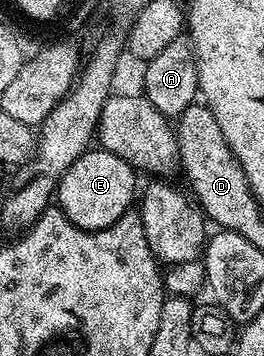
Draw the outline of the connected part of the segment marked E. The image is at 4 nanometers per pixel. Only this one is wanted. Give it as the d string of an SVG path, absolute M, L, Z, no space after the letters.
M89 149L73 161L70 169L66 169L56 186L54 199L60 212L75 227L81 227L83 231L101 231L114 225L118 217L133 210L138 199L136 178L136 168L122 161L122 157L114 157L114 153L103 149Z

